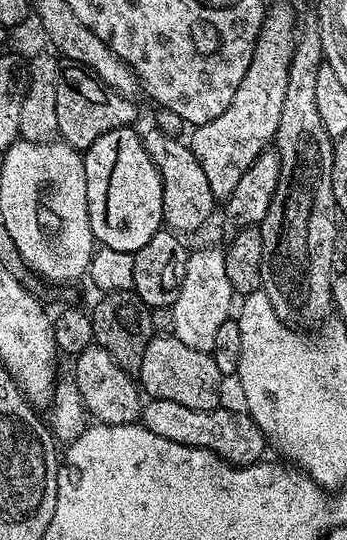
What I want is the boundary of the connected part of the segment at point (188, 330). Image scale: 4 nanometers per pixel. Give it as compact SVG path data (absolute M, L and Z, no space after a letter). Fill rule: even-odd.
M199 249L190 254L185 267L185 279L181 283L179 298L170 306L173 319L176 320L174 336L181 339L188 347L210 350L211 341L217 339L217 331L226 320L223 313L232 316L233 290L229 283L229 275L225 275L224 250Z

